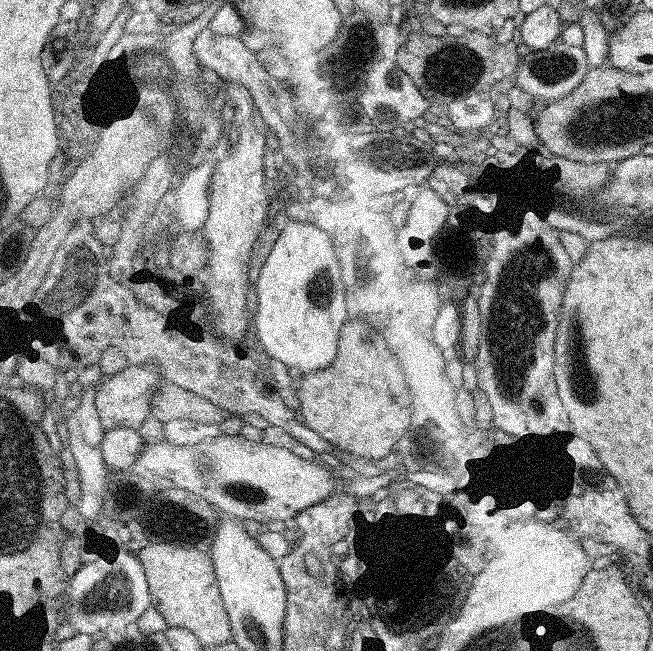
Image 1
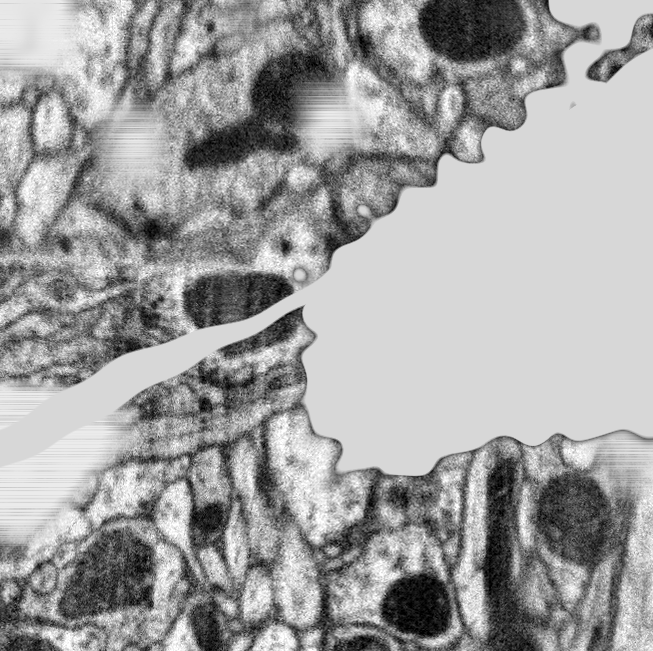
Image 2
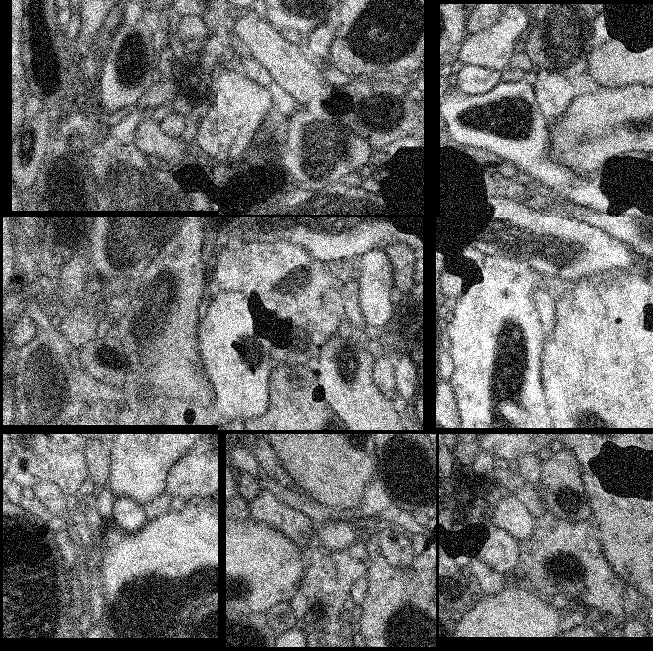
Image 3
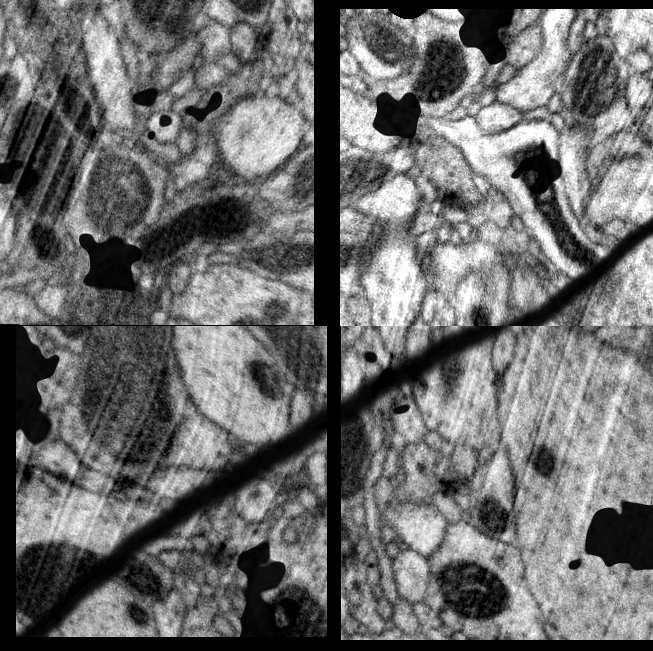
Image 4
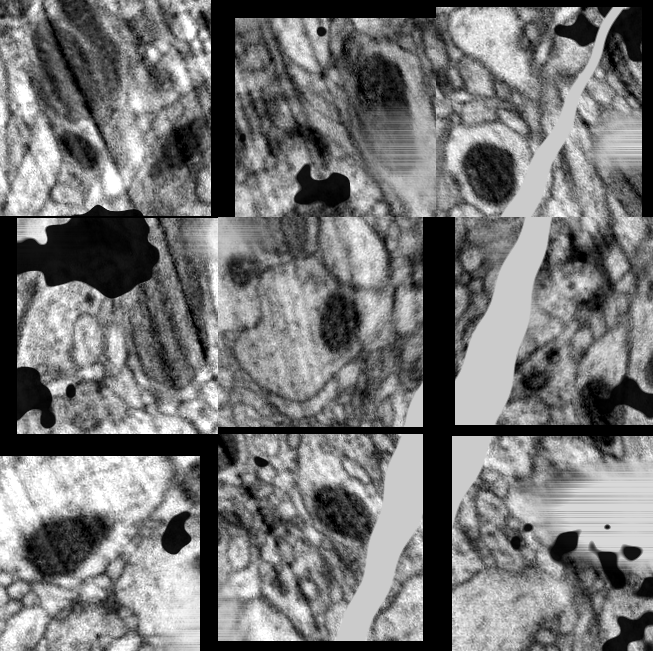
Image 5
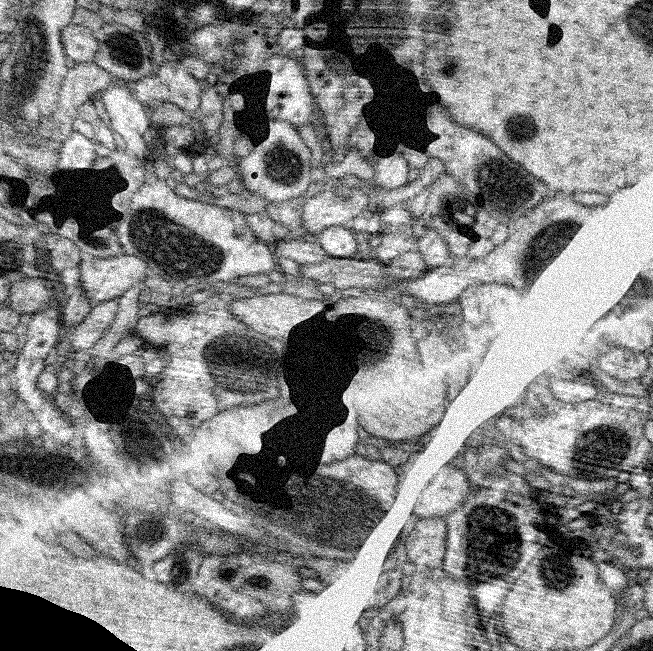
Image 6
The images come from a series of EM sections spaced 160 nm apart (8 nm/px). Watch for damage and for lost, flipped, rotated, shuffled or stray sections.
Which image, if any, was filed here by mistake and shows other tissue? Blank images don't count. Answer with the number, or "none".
2

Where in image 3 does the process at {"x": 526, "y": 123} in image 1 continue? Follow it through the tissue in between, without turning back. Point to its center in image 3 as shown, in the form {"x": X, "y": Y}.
{"x": 492, "y": 184}

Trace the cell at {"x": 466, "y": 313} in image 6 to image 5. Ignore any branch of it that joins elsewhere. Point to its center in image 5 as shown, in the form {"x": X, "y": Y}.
{"x": 506, "y": 441}

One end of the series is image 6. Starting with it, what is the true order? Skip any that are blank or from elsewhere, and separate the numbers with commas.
6, 5, 4, 3, 1

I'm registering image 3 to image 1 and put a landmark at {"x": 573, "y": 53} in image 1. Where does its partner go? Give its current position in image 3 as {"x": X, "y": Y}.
{"x": 529, "y": 88}

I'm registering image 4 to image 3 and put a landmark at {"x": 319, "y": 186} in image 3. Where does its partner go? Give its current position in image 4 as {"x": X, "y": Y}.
{"x": 300, "y": 222}

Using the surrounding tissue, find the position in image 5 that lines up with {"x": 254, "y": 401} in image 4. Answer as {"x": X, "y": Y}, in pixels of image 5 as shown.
{"x": 237, "y": 294}

